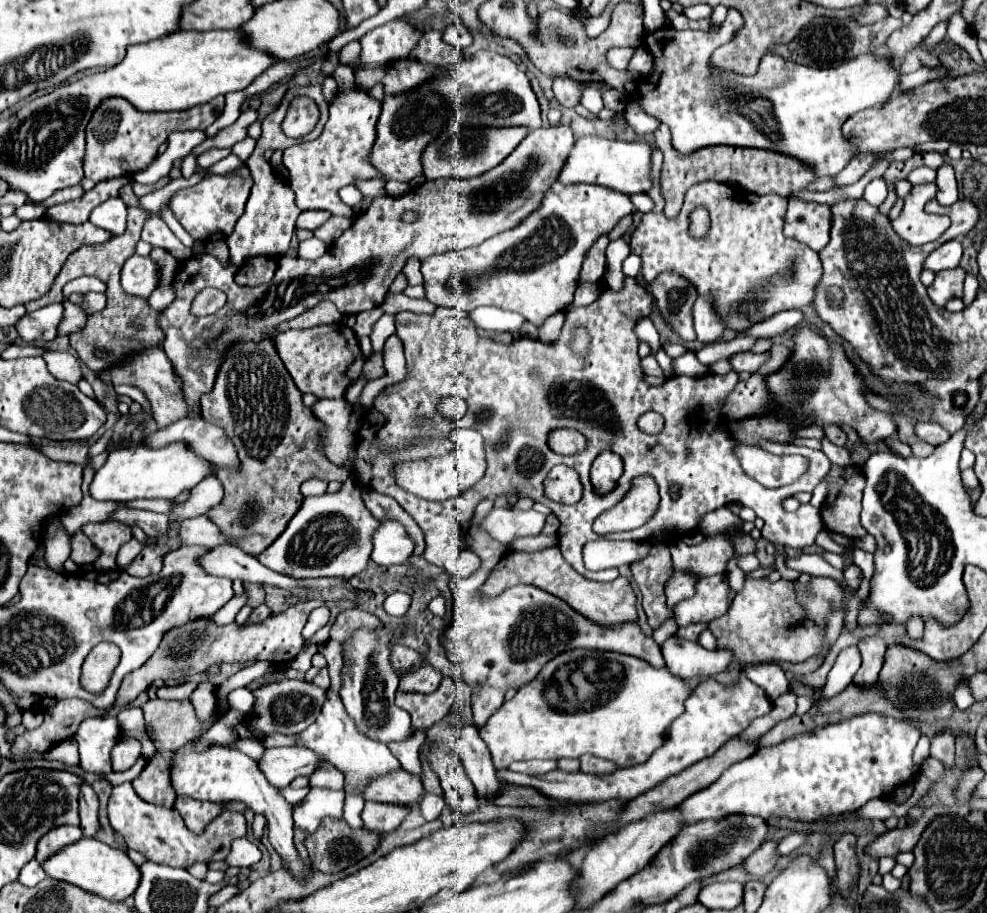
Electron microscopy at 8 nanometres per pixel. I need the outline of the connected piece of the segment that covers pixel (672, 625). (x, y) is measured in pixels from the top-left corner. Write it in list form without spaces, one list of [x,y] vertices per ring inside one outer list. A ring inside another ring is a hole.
[[[668,620],[658,630],[654,630],[654,636],[652,638],[656,640],[656,644],[664,644],[664,640],[668,640],[672,634],[676,634],[676,630],[678,630],[676,622],[674,620]]]

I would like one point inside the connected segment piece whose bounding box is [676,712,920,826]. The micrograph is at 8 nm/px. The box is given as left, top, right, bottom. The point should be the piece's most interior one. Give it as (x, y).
(836, 769)

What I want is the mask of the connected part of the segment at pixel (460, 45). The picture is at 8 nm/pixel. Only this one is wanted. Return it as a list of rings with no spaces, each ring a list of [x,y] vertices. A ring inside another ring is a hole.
[[[456,22],[456,24],[450,24],[444,32],[444,40],[452,46],[456,46],[458,50],[464,50],[472,44],[472,32],[462,24],[462,22]]]

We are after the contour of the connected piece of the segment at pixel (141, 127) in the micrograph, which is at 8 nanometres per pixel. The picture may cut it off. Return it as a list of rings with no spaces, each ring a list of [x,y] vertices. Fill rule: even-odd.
[[[224,96],[210,100],[208,104],[198,104],[180,112],[138,112],[126,100],[106,100],[94,112],[86,128],[86,156],[84,174],[94,182],[132,176],[152,164],[158,156],[158,146],[166,142],[168,134],[174,130],[204,130],[208,128],[224,110]]]

